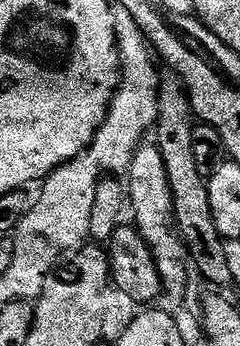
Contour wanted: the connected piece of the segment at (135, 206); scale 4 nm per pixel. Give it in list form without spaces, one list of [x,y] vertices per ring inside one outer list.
[[[144,141],[134,152],[134,156],[126,170],[128,181],[126,183],[126,193],[128,203],[136,215],[135,226],[137,230],[146,235],[148,243],[151,245],[150,250],[155,256],[156,270],[159,271],[161,286],[172,297],[180,296],[186,289],[188,283],[188,273],[183,265],[184,249],[179,238],[173,234],[168,235],[166,232],[172,227],[173,216],[173,199],[168,181],[166,165],[162,159],[161,151],[155,142]]]

